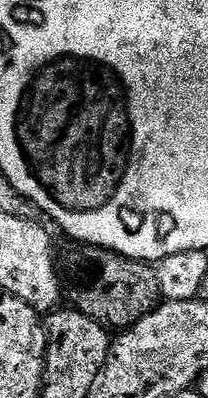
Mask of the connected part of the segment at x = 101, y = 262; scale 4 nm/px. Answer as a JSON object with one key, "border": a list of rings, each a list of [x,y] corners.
{"border":[[[70,244],[60,254],[60,270],[65,285],[70,290],[71,303],[90,318],[107,328],[129,328],[144,316],[158,309],[163,301],[160,292],[158,271],[151,263],[140,262],[137,258],[126,258],[115,250],[105,250],[102,246]]]}

